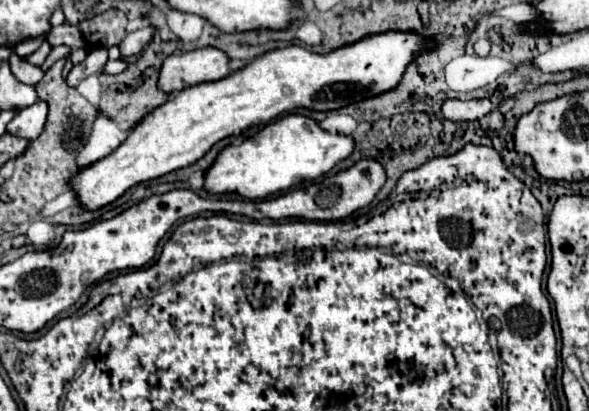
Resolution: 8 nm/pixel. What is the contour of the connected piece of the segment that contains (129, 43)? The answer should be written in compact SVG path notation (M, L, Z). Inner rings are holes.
M146 26L142 30L136 30L132 34L126 34L126 38L120 44L122 58L132 58L138 56L154 38L154 26Z

